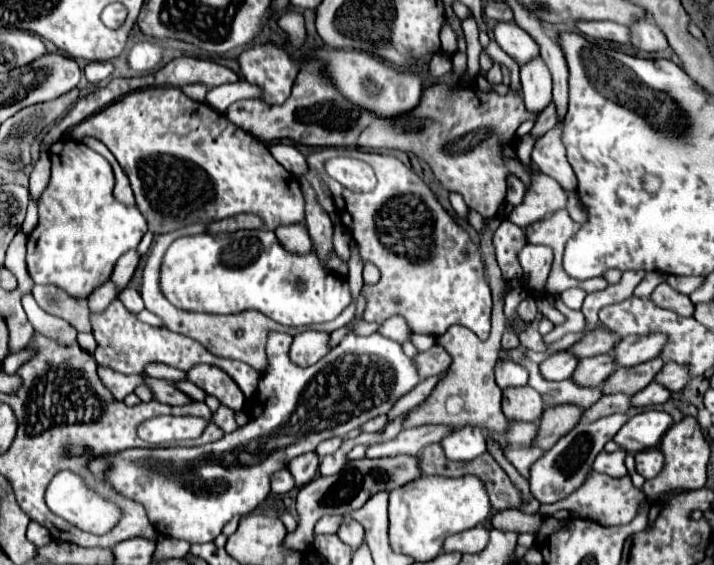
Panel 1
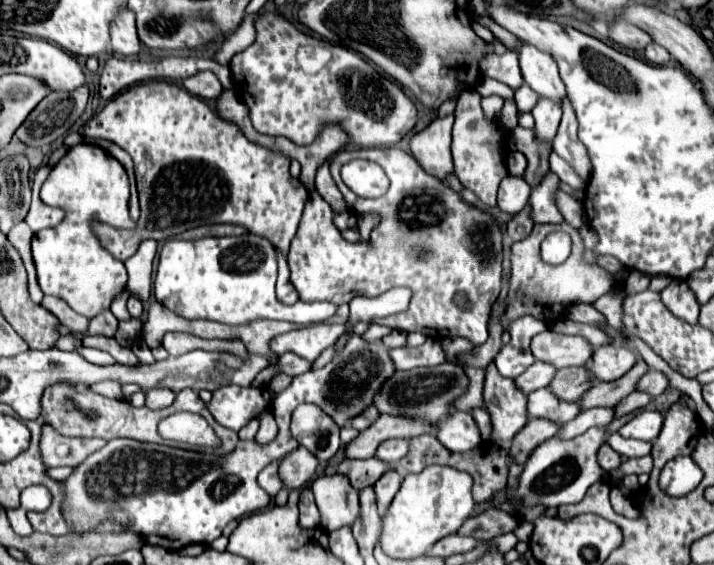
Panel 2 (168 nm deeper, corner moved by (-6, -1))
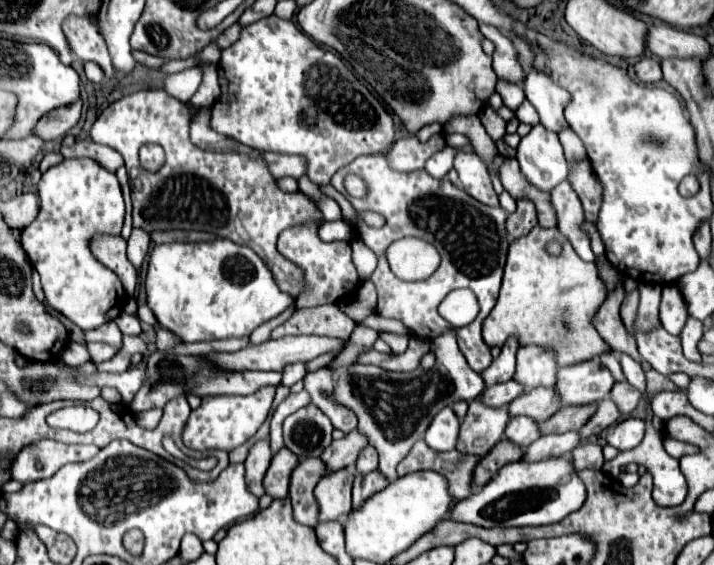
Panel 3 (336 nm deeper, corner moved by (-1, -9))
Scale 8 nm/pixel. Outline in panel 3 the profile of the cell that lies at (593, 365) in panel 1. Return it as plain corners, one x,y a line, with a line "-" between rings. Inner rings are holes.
535,388
535,390
523,392
519,398
515,398
511,402
511,406
507,406
511,418
527,416
535,422
541,422
543,418
549,418
559,408
561,408
561,402
555,398
553,388

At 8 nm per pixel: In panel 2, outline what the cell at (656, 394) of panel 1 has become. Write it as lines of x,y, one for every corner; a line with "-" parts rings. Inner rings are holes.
632,392
628,398
624,398
624,402
620,402
614,410
616,410
616,418
624,416
624,414
630,414
634,410
640,410
644,408
646,404
650,404
654,398
646,392

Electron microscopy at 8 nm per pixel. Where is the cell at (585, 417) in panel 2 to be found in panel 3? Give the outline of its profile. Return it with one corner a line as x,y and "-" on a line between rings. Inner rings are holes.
565,432
565,434
547,434
537,438
533,444
529,444
523,452
525,462
539,462
543,458
553,456
569,456
571,450
579,444
577,432

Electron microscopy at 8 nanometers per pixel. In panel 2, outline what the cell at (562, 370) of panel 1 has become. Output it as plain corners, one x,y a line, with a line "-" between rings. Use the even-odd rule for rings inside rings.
534,362
520,378
516,378
516,384
520,386
520,390
526,390
526,394
530,394
536,388
548,386
554,376
556,376
556,368
552,364

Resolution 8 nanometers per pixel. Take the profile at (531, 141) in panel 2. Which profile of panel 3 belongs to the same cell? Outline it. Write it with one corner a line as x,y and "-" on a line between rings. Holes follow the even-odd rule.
517,200
515,214
507,216
507,230
513,238
527,236
529,230
537,224
537,212
535,206
529,200

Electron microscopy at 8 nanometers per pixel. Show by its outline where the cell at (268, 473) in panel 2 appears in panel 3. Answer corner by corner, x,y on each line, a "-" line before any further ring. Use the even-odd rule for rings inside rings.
261,440
261,442
255,442
255,446
249,450
249,456
245,460
245,482
247,482
247,488
259,498
265,494
263,490
263,476
269,468
269,462
271,462
271,450
269,450
269,442
267,440

